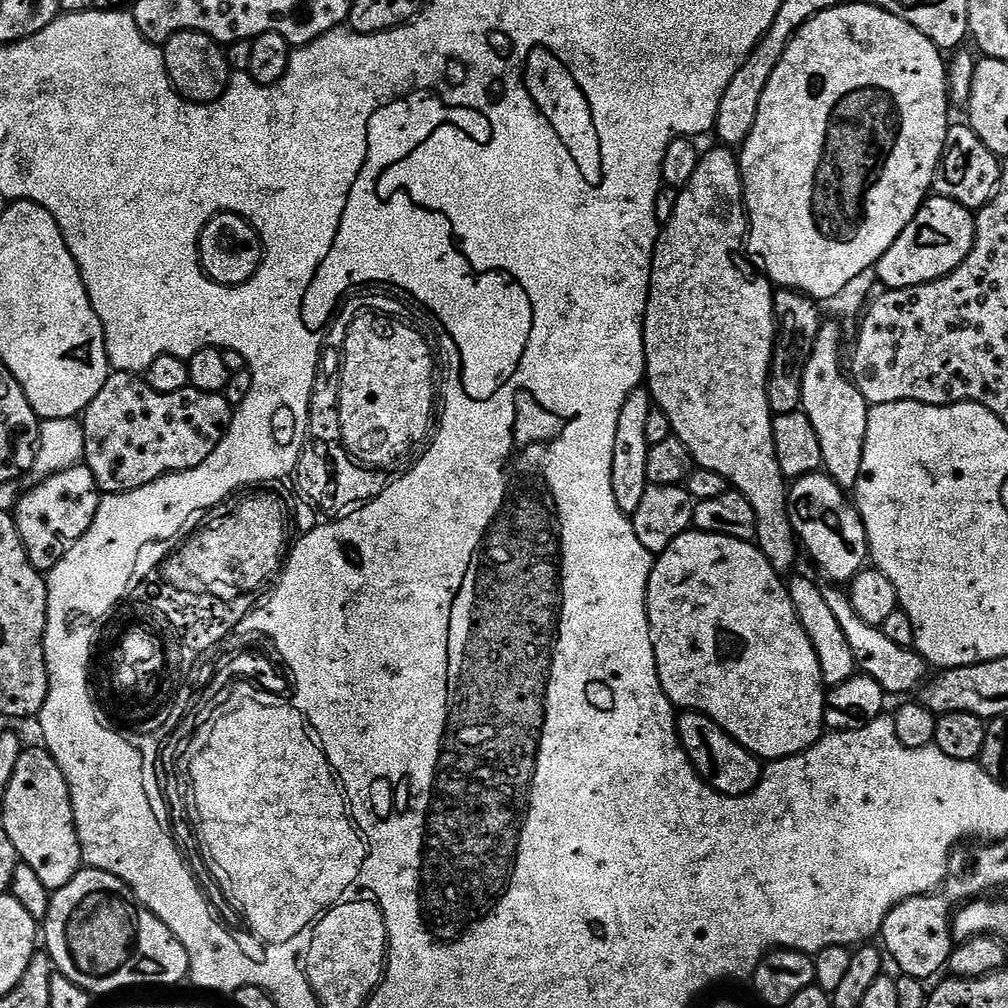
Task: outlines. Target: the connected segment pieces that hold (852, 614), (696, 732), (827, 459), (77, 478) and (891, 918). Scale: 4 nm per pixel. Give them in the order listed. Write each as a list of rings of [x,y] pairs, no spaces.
[[[825,587],[824,597],[830,606],[830,611],[834,613],[835,620],[839,622],[845,634],[846,643],[850,645],[850,650],[854,653],[856,667],[863,675],[874,678],[885,693],[890,696],[904,694],[912,690],[913,692],[917,691],[925,683],[930,672],[928,661],[912,648],[903,648],[898,646],[898,642],[890,642],[890,638],[886,638],[883,628],[875,628],[862,622],[862,618],[858,618],[847,591],[843,587]]]
[[[681,711],[676,718],[676,733],[696,773],[723,796],[744,796],[754,791],[762,779],[762,764],[757,757],[720,729],[701,712]]]
[[[821,323],[812,357],[806,362],[806,374],[802,378],[802,410],[810,418],[810,426],[814,426],[818,442],[822,445],[823,471],[845,490],[855,489],[862,474],[869,407],[846,375],[845,365],[844,368],[840,365],[839,326]]]
[[[83,462],[52,476],[45,476],[38,484],[28,497],[25,495],[16,504],[14,519],[24,549],[28,551],[29,562],[42,574],[47,574],[54,566],[58,566],[58,562],[62,562],[82,534],[90,530],[102,493],[96,486],[94,474]]]
[[[941,894],[915,896],[904,900],[886,914],[886,922],[882,929],[884,944],[882,948],[894,963],[900,967],[903,975],[915,980],[931,981],[931,976],[939,977],[947,965],[954,947],[952,939],[952,918],[954,904]]]

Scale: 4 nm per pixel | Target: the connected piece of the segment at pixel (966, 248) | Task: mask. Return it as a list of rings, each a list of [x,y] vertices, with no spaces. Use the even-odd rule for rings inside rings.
[[[929,195],[918,214],[898,234],[894,246],[882,254],[874,269],[876,279],[885,289],[913,288],[929,284],[950,274],[970,254],[976,237],[976,217],[973,209],[945,196]]]

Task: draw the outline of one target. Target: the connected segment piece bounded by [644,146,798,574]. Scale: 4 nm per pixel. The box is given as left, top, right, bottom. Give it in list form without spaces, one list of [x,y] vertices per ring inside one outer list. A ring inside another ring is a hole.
[[[715,146],[709,152],[705,151],[700,157],[698,166],[694,170],[694,178],[690,178],[690,182],[686,182],[684,188],[679,189],[676,205],[674,206],[674,214],[670,214],[670,222],[666,222],[660,229],[660,237],[656,239],[656,249],[652,255],[652,273],[650,274],[650,294],[648,295],[648,305],[646,306],[646,314],[644,315],[644,375],[646,377],[646,387],[648,394],[652,398],[653,405],[662,410],[662,414],[666,414],[666,418],[670,418],[670,426],[672,427],[672,435],[678,437],[682,442],[686,442],[686,450],[690,450],[695,467],[705,468],[706,470],[714,470],[714,474],[722,474],[722,478],[726,478],[729,485],[735,491],[743,494],[744,497],[750,502],[750,506],[754,506],[754,514],[756,515],[756,539],[754,541],[760,553],[770,562],[770,566],[774,566],[774,570],[781,574],[788,574],[793,571],[792,567],[796,564],[796,548],[798,552],[798,541],[796,539],[796,531],[792,529],[790,522],[790,514],[788,513],[788,490],[790,487],[789,481],[782,474],[782,470],[778,466],[778,458],[774,450],[774,438],[772,437],[772,422],[774,413],[770,410],[768,405],[768,371],[772,368],[772,349],[776,347],[776,315],[774,314],[774,306],[772,301],[774,299],[774,285],[767,276],[761,274],[754,267],[753,261],[745,255],[746,237],[748,234],[748,210],[744,206],[744,183],[740,177],[740,161],[737,153],[728,146]]]

